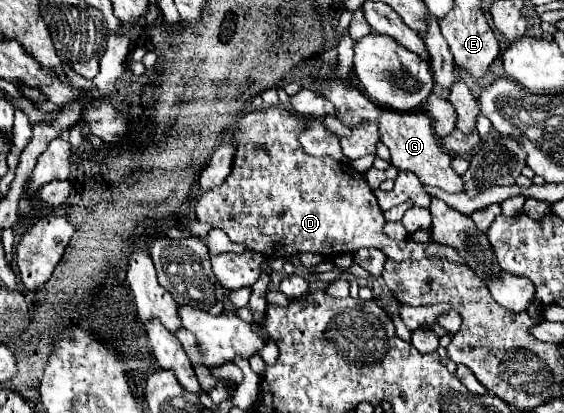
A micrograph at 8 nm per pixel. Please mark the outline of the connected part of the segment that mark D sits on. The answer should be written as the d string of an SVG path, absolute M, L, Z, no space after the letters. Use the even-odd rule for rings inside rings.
M261 107L247 113L243 119L259 119L259 121L245 121L235 131L237 151L233 159L233 171L223 181L223 185L213 187L211 191L203 193L197 201L197 217L203 223L223 229L231 241L241 243L249 249L265 253L269 259L275 257L295 257L299 253L317 253L335 257L339 253L353 253L361 247L375 247L381 249L391 259L421 259L429 255L445 257L455 263L465 263L455 249L439 245L439 243L417 243L411 239L405 241L391 241L383 233L383 211L377 205L377 197L373 189L367 185L365 177L355 171L347 163L339 163L333 159L317 159L307 155L299 145L299 133L305 127L303 119L297 113L291 113L281 107Z

